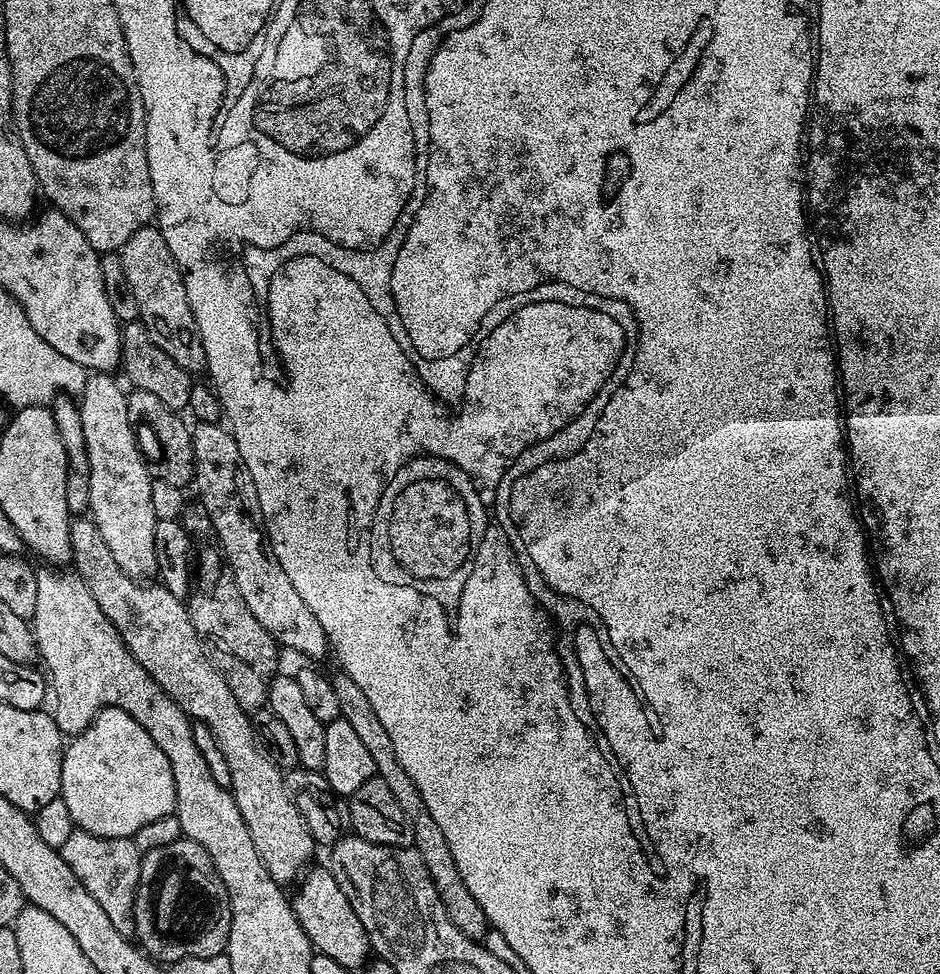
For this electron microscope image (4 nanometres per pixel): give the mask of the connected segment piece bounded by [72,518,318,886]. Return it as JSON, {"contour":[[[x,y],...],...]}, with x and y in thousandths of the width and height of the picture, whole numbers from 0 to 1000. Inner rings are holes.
{"contour":[[[97,532],[77,534],[77,579],[81,590],[87,593],[89,603],[96,606],[96,610],[100,610],[100,618],[109,622],[109,630],[113,630],[115,638],[126,647],[136,669],[143,671],[143,676],[160,692],[160,696],[164,696],[164,700],[168,700],[168,704],[172,704],[172,708],[177,708],[177,713],[181,713],[181,717],[191,723],[193,729],[201,737],[207,742],[218,743],[223,754],[232,758],[232,767],[236,769],[236,775],[245,786],[245,812],[249,823],[253,823],[253,832],[257,832],[257,844],[262,844],[262,852],[266,852],[266,864],[270,864],[270,873],[274,873],[287,901],[291,901],[294,908],[314,909],[333,886],[332,878],[338,874],[337,864],[304,811],[303,794],[287,778],[287,774],[283,774],[279,762],[274,762],[267,734],[257,725],[253,725],[253,717],[245,713],[240,696],[236,696],[226,675],[221,672],[216,657],[206,647],[197,617],[181,610],[181,606],[177,606],[169,598],[150,598],[133,589],[126,577],[121,577],[117,561],[113,561],[104,540]]]}

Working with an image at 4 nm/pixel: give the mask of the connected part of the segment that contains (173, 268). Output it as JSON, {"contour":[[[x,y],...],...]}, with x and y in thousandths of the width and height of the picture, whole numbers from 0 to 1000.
{"contour":[[[154,232],[143,236],[143,240],[134,244],[126,262],[130,278],[134,280],[134,290],[138,290],[138,298],[147,310],[148,332],[161,343],[163,351],[177,359],[177,363],[181,363],[189,376],[194,376],[194,380],[201,384],[216,383],[221,377],[221,369],[202,318],[202,310],[198,306],[196,283],[189,277],[185,261],[181,261],[181,253],[177,253],[177,244],[172,244],[169,233]]]}

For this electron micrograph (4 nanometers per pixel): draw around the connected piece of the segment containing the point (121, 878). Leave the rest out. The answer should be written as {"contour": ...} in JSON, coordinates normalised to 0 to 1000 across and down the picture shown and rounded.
{"contour":[[[86,854],[74,856],[70,869],[63,873],[64,879],[83,897],[83,906],[100,918],[104,930],[113,934],[117,947],[121,947],[121,955],[131,961],[139,962],[145,956],[143,951],[143,922],[145,911],[149,905],[149,885],[151,877],[147,873],[144,861],[140,860],[109,860],[104,856]]]}

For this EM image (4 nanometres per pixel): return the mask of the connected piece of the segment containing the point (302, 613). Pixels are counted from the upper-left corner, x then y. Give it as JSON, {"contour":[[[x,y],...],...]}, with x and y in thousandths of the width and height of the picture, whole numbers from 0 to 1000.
{"contour":[[[210,434],[204,439],[204,453],[209,479],[206,502],[223,532],[228,550],[234,553],[232,562],[243,576],[249,598],[253,598],[253,607],[257,609],[266,630],[283,643],[299,666],[307,665],[332,678],[340,678],[345,672],[348,675],[351,666],[347,647],[343,647],[330,622],[326,622],[317,606],[313,606],[313,598],[309,598],[304,585],[300,585],[300,577],[287,569],[279,520],[274,520],[274,503],[270,503],[270,491],[266,491],[262,474],[257,474],[253,454],[237,434]]]}

